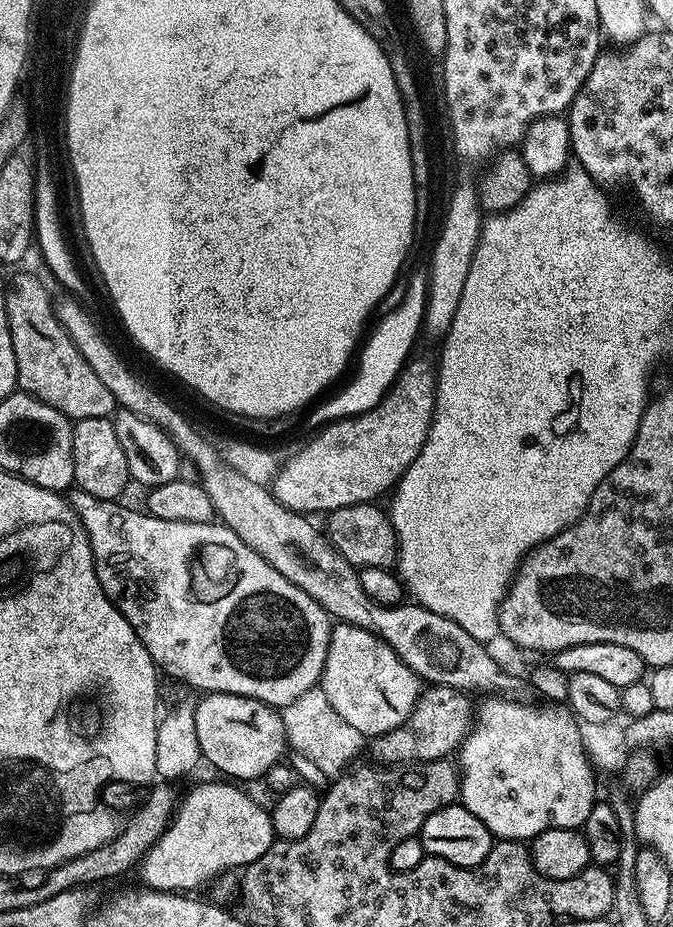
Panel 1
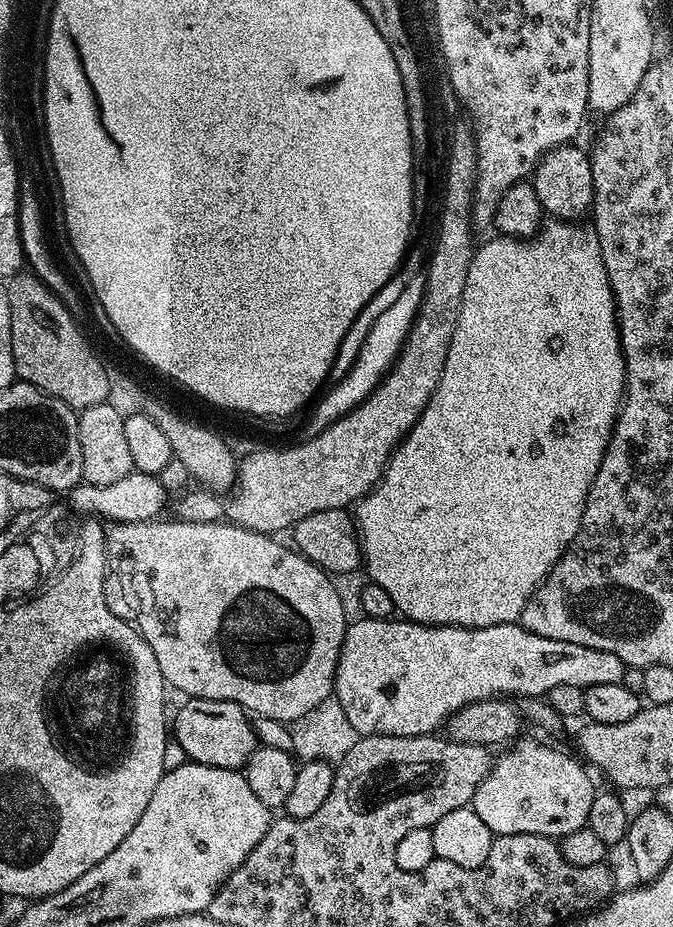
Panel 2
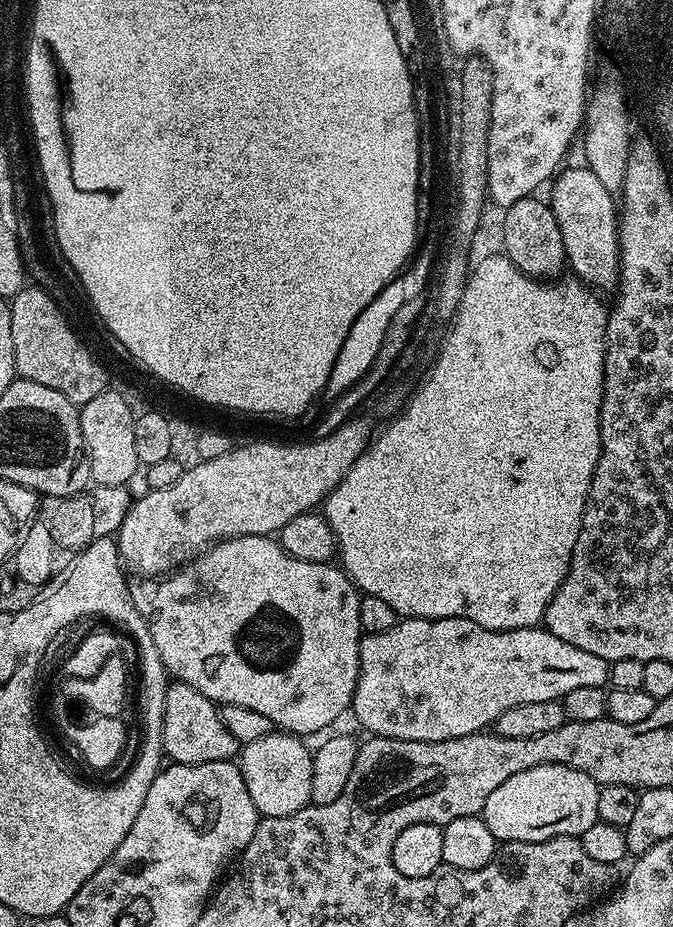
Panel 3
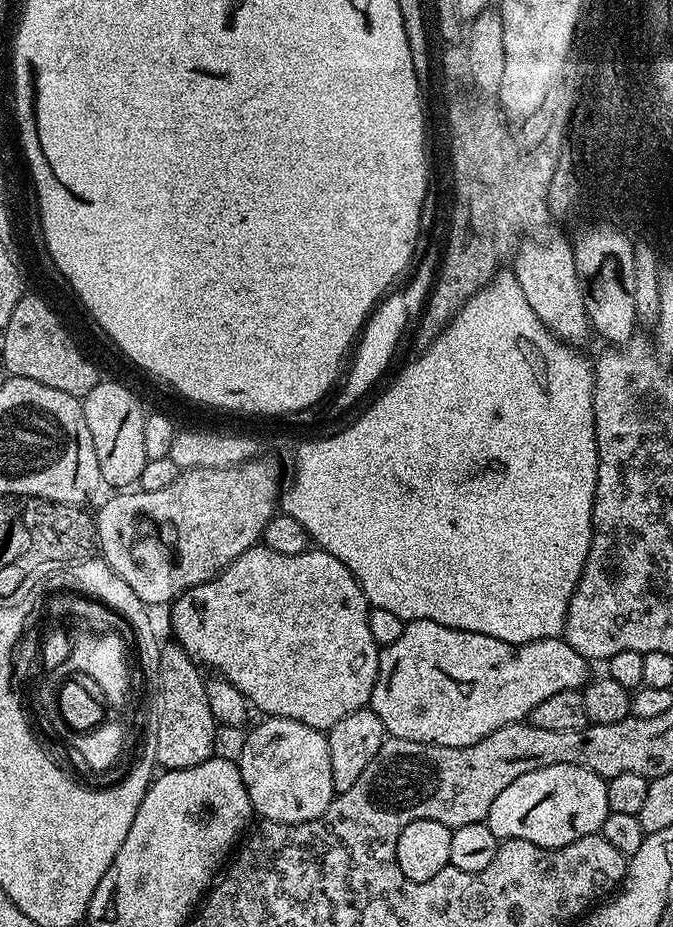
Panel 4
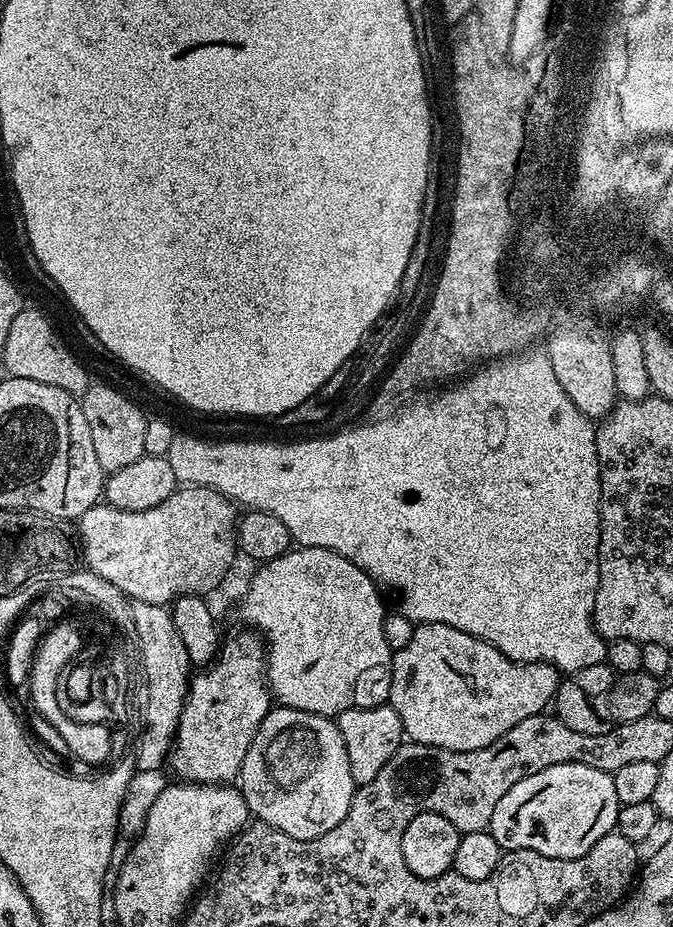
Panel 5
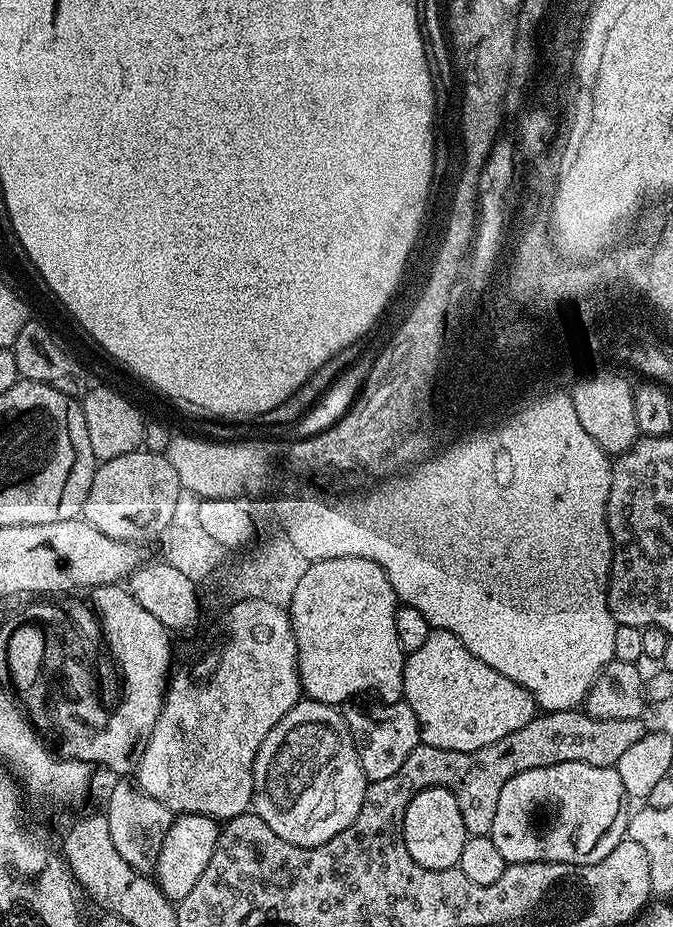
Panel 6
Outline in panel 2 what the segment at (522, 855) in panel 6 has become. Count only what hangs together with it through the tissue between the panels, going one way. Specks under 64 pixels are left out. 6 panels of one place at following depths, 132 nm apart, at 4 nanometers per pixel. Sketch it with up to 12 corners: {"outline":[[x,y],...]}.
{"outline":[[517,739],[470,807],[496,836],[563,838],[597,794],[575,755]]}

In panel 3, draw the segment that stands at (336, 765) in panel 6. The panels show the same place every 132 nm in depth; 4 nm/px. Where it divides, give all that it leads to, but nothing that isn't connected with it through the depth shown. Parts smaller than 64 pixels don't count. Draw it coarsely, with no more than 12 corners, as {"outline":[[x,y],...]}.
{"outline":[[273,730],[238,763],[261,817],[312,799],[312,752]]}

